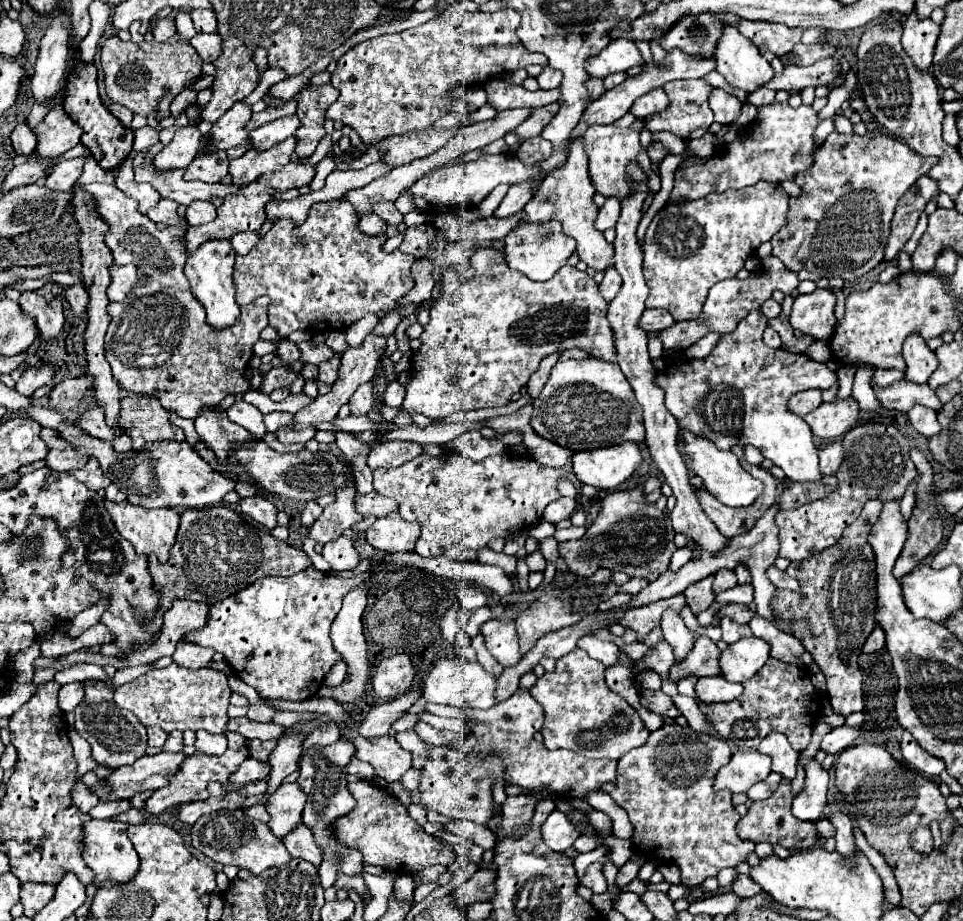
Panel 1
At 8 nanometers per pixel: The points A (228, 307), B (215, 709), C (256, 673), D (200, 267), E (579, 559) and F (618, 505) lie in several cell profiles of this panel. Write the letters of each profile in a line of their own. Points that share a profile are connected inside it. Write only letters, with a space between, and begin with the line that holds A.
A D
B
C
E F

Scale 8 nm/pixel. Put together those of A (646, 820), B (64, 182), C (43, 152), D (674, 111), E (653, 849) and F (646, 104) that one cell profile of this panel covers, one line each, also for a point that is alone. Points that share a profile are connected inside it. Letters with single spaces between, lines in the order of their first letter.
A E
B
C
D
F

